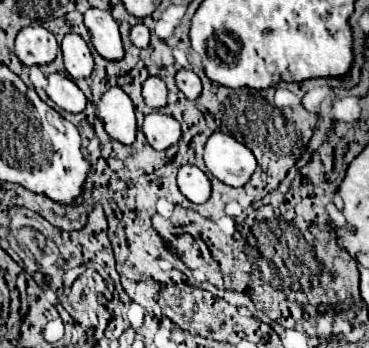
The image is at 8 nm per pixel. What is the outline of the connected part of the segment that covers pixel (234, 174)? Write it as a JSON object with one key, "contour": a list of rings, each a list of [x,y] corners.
{"contour":[[[213,132],[203,150],[203,162],[207,170],[229,186],[243,186],[249,182],[257,168],[253,152],[239,144],[231,134]]]}

